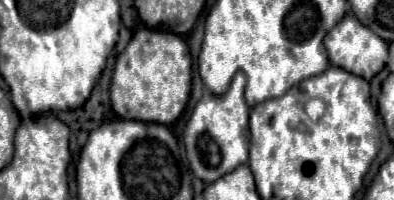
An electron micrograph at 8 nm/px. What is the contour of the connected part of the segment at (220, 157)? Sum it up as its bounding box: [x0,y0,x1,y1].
[185,74,249,182]

